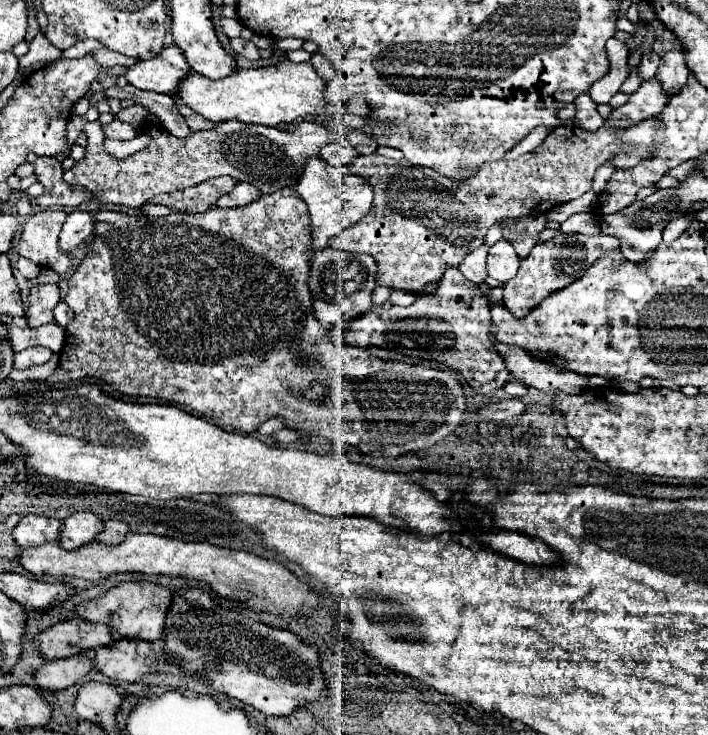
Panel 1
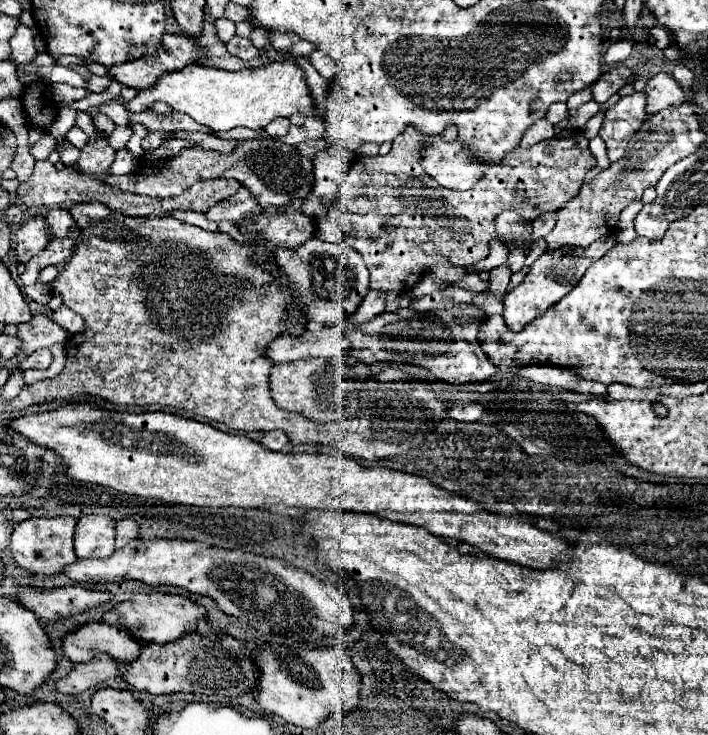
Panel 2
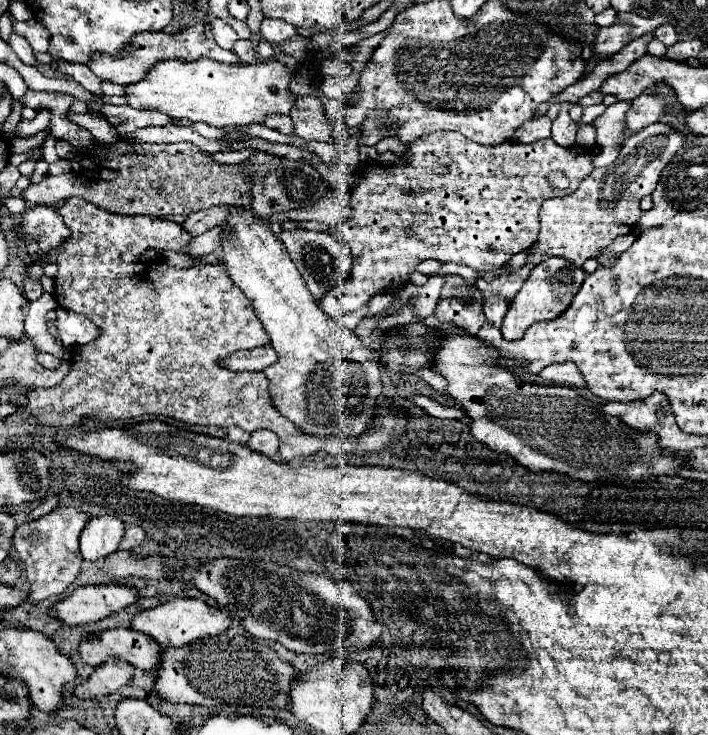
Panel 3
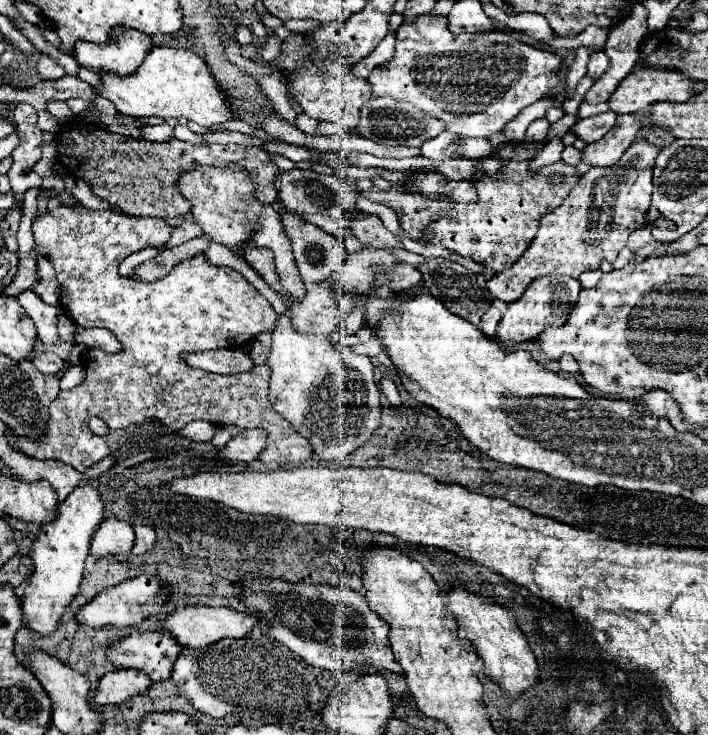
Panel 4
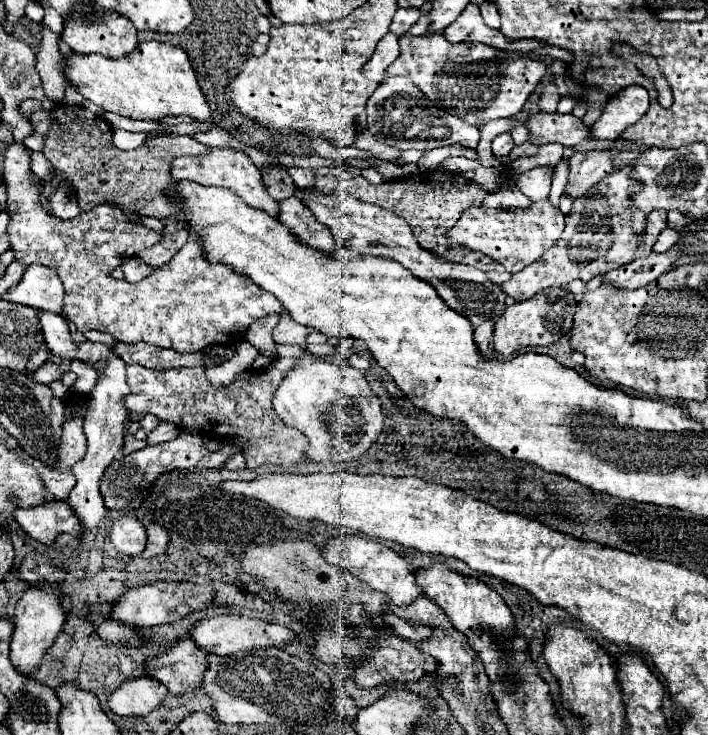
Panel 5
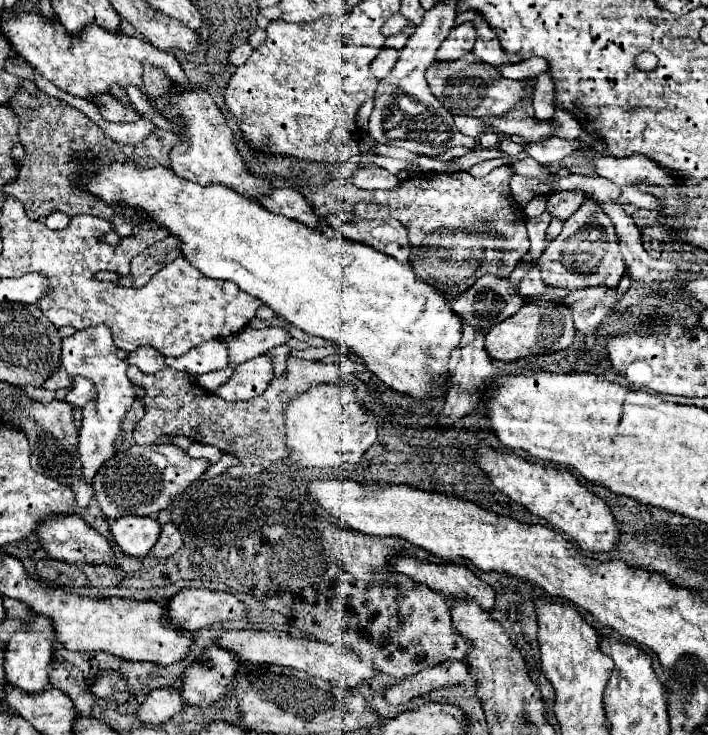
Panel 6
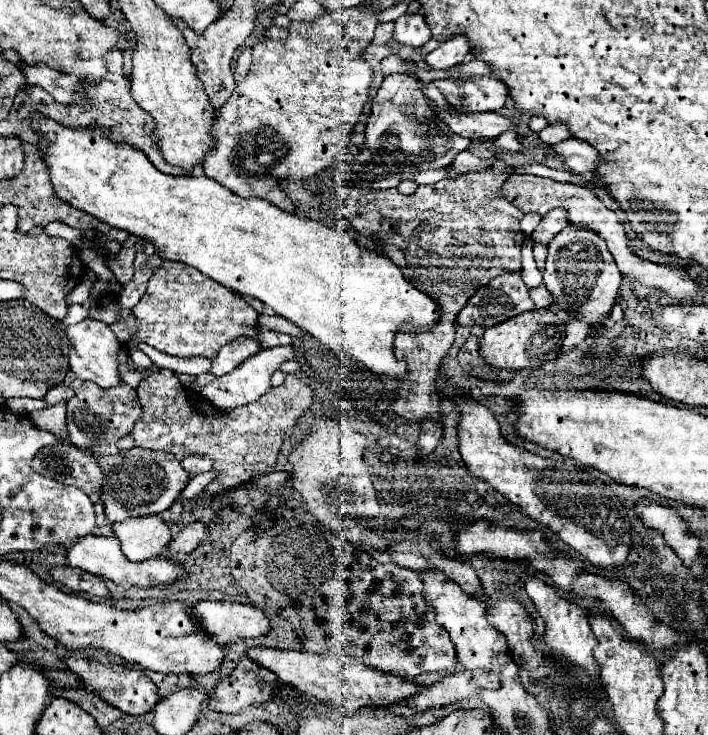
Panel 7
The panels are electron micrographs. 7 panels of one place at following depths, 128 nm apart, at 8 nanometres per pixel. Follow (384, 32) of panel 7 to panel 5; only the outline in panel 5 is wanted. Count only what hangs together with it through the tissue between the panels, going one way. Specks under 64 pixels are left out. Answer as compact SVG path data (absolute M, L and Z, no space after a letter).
M398 8L394 14L394 20L390 24L390 32L394 32L396 36L406 34L412 28L412 24L420 18L420 14L422 12L418 8Z

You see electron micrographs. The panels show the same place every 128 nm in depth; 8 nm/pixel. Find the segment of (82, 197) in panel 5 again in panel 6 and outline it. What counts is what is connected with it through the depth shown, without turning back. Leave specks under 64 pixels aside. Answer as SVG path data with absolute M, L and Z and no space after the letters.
M18 88L16 94L10 98L8 106L12 108L12 112L18 116L18 124L20 124L20 144L24 146L24 162L20 162L20 176L16 182L4 185L2 190L5 196L13 196L24 204L26 214L30 216L30 220L40 220L56 210L68 214L68 216L78 216L78 214L92 214L92 216L100 216L104 220L108 220L112 224L112 230L120 236L130 236L134 224L140 222L128 222L126 216L138 216L142 218L142 214L134 212L134 210L126 210L126 208L116 208L116 206L108 206L102 200L96 200L92 194L80 190L82 184L86 184L86 176L74 176L76 168L82 166L92 166L88 162L74 162L72 158L76 154L82 154L84 148L96 152L100 156L98 164L110 164L110 162L126 162L130 156L132 162L140 164L140 166L168 166L168 152L174 148L178 134L170 132L170 130L162 130L158 126L154 126L154 130L148 134L146 140L142 140L136 146L130 144L118 144L112 138L104 136L104 130L100 126L96 126L88 116L84 116L80 110L68 106L66 102L48 96L46 92L36 90L34 94L30 94L24 88Z

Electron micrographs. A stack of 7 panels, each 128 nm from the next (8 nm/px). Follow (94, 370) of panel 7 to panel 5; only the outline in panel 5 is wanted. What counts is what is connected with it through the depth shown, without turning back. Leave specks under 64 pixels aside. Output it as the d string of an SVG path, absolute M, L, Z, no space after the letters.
M40 310L40 324L42 324L44 338L46 338L46 344L52 350L52 354L60 356L62 360L86 362L94 370L98 370L98 382L96 382L94 390L90 392L88 408L86 408L86 416L84 416L84 436L88 440L88 448L86 448L86 456L80 462L76 462L74 468L72 468L78 482L72 488L70 498L68 498L68 504L78 514L84 530L90 530L90 528L96 528L108 512L100 492L98 492L98 482L100 482L106 466L120 452L124 430L126 430L128 410L124 406L124 396L130 394L128 392L130 388L126 384L126 364L106 344L88 342L88 340L82 342L82 344L74 344L72 336L70 336L70 330L68 330L68 322L60 314Z

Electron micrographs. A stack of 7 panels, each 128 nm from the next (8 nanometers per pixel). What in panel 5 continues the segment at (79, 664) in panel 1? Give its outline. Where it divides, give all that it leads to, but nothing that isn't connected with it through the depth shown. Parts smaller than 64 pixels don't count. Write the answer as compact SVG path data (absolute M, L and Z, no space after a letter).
M138 678L122 684L110 698L108 706L118 716L148 716L154 712L164 696L168 694L166 686L154 678Z

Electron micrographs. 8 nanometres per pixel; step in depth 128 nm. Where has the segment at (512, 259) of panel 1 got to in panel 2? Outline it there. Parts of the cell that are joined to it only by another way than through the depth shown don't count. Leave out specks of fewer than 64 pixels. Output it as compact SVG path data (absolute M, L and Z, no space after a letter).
M500 266L500 268L494 268L490 272L490 280L488 280L488 288L484 290L486 296L496 296L496 298L504 298L506 296L506 290L508 290L508 282L510 282L510 276L512 272L506 268L506 266Z

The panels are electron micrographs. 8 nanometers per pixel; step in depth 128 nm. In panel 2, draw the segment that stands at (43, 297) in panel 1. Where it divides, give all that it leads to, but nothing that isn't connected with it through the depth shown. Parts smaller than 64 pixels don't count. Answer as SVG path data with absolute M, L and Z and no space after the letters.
M38 314L34 316L28 324L20 324L18 326L18 334L16 334L20 340L22 340L22 350L10 358L10 364L8 364L8 370L10 372L18 372L20 370L20 364L38 348L46 348L46 346L52 346L56 342L62 342L68 338L68 332L64 332L54 320L50 320L48 316L44 314Z

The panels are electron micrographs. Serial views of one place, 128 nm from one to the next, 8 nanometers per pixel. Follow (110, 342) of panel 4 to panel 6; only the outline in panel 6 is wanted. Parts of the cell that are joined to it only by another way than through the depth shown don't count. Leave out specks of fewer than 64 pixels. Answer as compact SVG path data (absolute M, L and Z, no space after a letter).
M142 346L134 352L130 352L126 360L128 360L128 364L134 364L136 368L140 368L140 372L144 372L144 374L154 374L154 372L166 368L164 356L148 346Z

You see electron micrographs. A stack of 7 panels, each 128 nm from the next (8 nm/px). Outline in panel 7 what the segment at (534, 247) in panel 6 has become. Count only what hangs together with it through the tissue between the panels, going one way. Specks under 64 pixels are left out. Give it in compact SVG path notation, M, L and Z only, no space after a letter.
M500 274L496 278L492 278L486 286L478 288L476 294L468 300L468 304L462 308L462 312L458 314L458 324L460 326L472 326L472 324L478 324L478 326L494 326L494 324L500 324L512 316L518 316L522 312L530 312L530 310L536 310L530 294L528 294L528 288L526 284L522 282L520 274Z

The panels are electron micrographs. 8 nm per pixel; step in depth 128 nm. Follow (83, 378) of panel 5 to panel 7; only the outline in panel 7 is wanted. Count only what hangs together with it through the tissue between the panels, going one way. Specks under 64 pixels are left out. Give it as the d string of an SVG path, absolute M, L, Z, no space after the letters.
M74 380L72 390L76 396L66 402L68 406L68 430L74 446L90 450L98 466L104 472L104 510L110 522L122 522L128 518L142 518L166 512L188 484L188 472L168 452L132 448L128 452L118 450L116 442L128 436L138 418L142 418L142 404L138 402L136 390L126 382L114 388L100 388L94 382Z

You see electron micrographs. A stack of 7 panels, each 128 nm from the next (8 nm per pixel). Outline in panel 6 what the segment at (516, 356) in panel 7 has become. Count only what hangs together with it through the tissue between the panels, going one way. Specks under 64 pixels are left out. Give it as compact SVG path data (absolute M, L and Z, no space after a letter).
M528 302L524 304L524 308L520 308L520 312L516 312L514 316L490 328L490 332L484 338L484 348L492 360L514 362L526 356L552 354L552 352L564 350L572 344L574 334L576 334L576 328L572 322L572 314L564 304Z

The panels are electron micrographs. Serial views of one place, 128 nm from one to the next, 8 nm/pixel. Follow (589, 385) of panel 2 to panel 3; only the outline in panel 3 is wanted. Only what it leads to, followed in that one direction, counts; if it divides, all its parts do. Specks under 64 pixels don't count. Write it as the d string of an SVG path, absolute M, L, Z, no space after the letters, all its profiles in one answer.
M574 362L550 364L538 376L540 376L542 382L548 382L548 384L566 384L566 386L576 388L576 390L586 388L586 382L580 376L580 372L578 372L578 368L576 368Z

